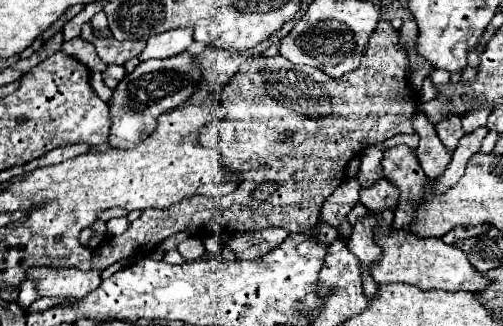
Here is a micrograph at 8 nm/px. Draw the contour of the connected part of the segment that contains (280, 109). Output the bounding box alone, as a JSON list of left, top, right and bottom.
[28,23,418,299]

